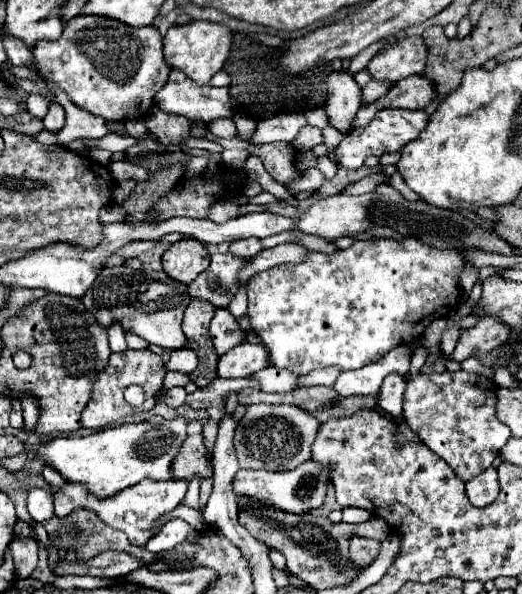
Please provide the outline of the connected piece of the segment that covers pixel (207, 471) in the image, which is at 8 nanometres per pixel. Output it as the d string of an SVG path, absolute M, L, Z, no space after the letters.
M198 421L188 425L184 447L180 447L180 455L172 461L174 479L192 481L194 475L200 475L200 477L212 475L212 463L206 461L206 449L202 443L202 423Z

